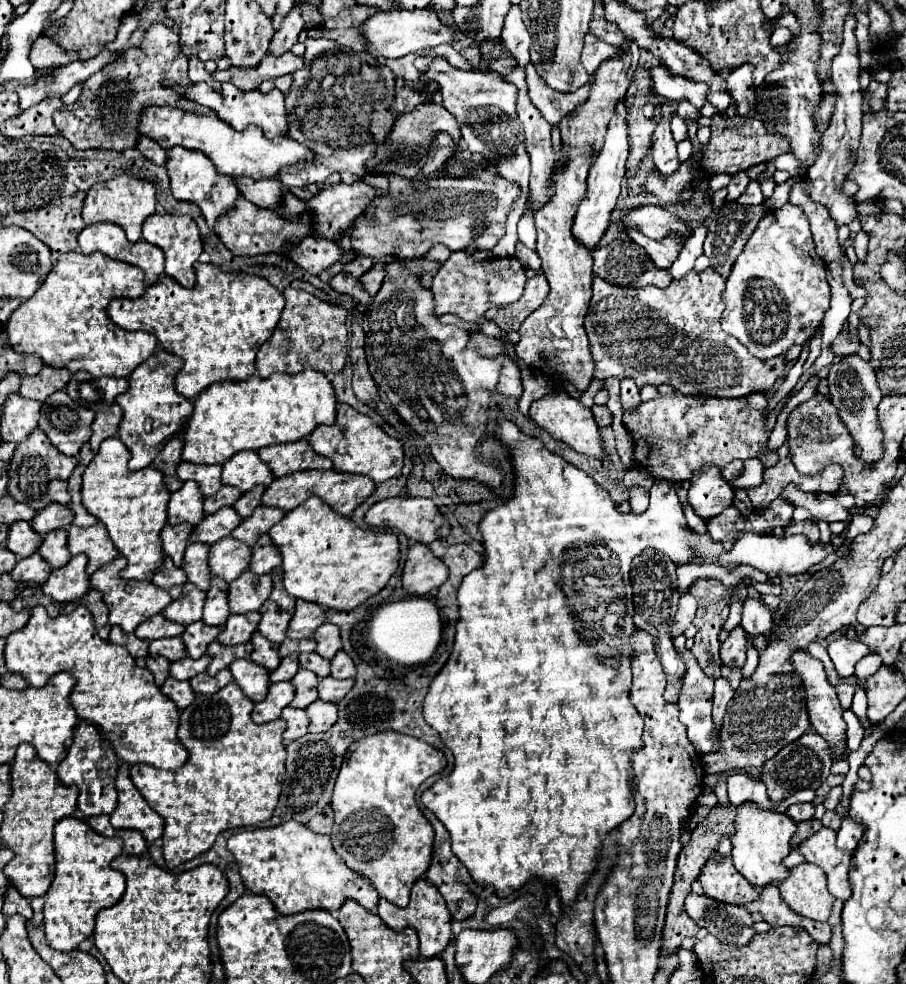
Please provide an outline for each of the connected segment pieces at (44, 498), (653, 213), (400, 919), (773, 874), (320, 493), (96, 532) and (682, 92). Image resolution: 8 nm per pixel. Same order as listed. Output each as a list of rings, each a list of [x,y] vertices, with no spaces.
[[[35,429],[27,437],[27,441],[19,443],[19,447],[15,449],[15,455],[9,463],[9,485],[7,485],[9,495],[15,497],[19,503],[31,505],[31,509],[37,509],[37,511],[41,511],[49,503],[69,505],[71,495],[67,491],[67,481],[73,475],[75,467],[77,467],[75,457],[67,457],[67,455],[59,453],[59,449],[55,449],[51,445],[51,441],[47,441],[47,437],[41,433],[41,429]]]
[[[645,205],[645,207],[633,209],[623,215],[623,223],[637,227],[639,231],[643,231],[643,235],[647,235],[651,239],[663,239],[663,237],[675,233],[683,239],[681,245],[685,245],[685,241],[693,233],[693,229],[687,225],[685,219],[669,213],[667,209],[663,209],[659,205]]]
[[[419,879],[413,885],[411,901],[409,901],[407,907],[397,907],[397,905],[389,903],[387,899],[381,899],[379,905],[377,905],[377,913],[389,929],[397,931],[397,929],[413,927],[419,935],[419,941],[421,941],[421,957],[427,957],[427,959],[439,957],[445,951],[451,937],[453,937],[453,933],[451,933],[451,915],[447,913],[447,905],[445,905],[441,893],[435,889],[435,885],[431,885],[425,879]]]
[[[743,803],[737,809],[737,823],[735,823],[735,835],[731,837],[733,851],[731,859],[735,869],[755,887],[765,887],[765,885],[775,885],[781,883],[783,879],[789,877],[789,869],[783,867],[783,859],[791,851],[791,837],[795,835],[797,825],[785,815],[785,813],[775,813],[757,807],[755,803]]]
[[[329,469],[329,471],[297,471],[297,473],[291,473],[287,477],[275,479],[263,493],[263,505],[273,505],[279,509],[291,511],[297,505],[301,505],[305,499],[317,495],[323,501],[327,501],[327,505],[331,509],[335,509],[337,513],[349,515],[367,497],[371,497],[373,491],[375,491],[375,481],[371,481],[371,477],[363,477],[363,475],[355,475],[355,473],[353,475],[351,473],[339,473],[335,469]]]
[[[95,523],[91,527],[71,525],[69,527],[69,551],[71,555],[85,553],[89,557],[89,565],[87,565],[89,575],[93,575],[97,569],[111,563],[119,555],[103,523]]]
[[[661,65],[651,67],[651,81],[657,91],[657,95],[671,99],[671,101],[689,101],[695,107],[703,107],[703,101],[707,101],[707,89],[703,89],[703,83],[695,83],[687,77],[671,75]]]

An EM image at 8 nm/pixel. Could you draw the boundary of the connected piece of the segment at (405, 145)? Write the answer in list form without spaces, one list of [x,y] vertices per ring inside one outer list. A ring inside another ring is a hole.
[[[427,103],[427,105],[419,105],[415,107],[411,113],[401,113],[395,117],[395,125],[391,129],[391,133],[387,135],[387,141],[379,143],[375,147],[375,155],[367,161],[367,171],[371,175],[401,175],[407,179],[413,179],[419,175],[419,161],[411,161],[411,157],[421,157],[423,151],[427,151],[427,147],[431,145],[431,137],[435,133],[449,133],[457,143],[461,141],[461,131],[459,125],[455,121],[455,117],[443,107],[443,105],[435,105],[435,103]],[[407,161],[411,161],[411,165],[407,165]]]

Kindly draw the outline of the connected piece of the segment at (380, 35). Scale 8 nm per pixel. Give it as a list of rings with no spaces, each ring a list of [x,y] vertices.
[[[429,9],[377,11],[371,19],[367,19],[363,23],[361,35],[367,43],[367,51],[373,57],[405,57],[409,53],[431,49],[431,47],[437,47],[441,43],[451,43],[455,39],[453,29],[443,25],[439,21],[439,17]]]

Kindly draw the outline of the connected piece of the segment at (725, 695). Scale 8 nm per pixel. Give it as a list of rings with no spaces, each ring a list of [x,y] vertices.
[[[723,677],[715,679],[715,695],[713,695],[713,701],[715,701],[715,725],[719,725],[719,729],[723,725],[723,715],[725,715],[727,703],[731,701],[733,695],[735,693],[731,691],[727,679],[723,679]]]

